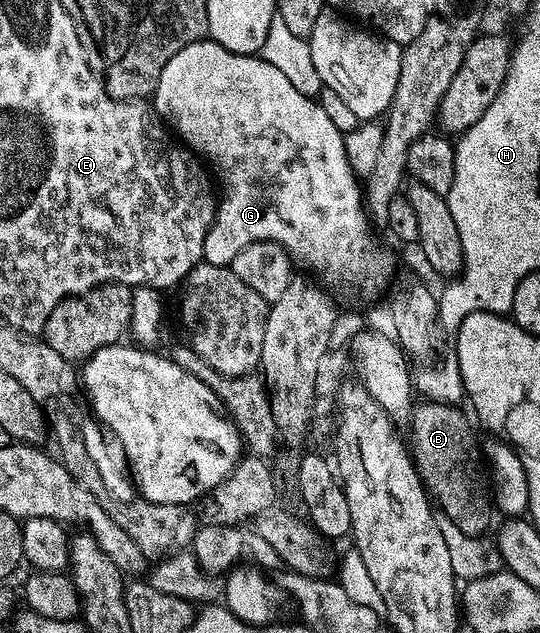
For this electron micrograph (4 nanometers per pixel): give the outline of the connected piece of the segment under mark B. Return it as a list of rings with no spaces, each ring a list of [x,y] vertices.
[[[420,400],[412,411],[412,423],[409,426],[409,452],[415,469],[427,489],[427,495],[437,506],[438,512],[449,515],[465,535],[474,537],[484,536],[491,525],[491,513],[493,514],[492,488],[489,484],[488,474],[485,472],[484,454],[481,452],[480,438],[475,438],[467,417],[462,413],[462,408],[446,405],[440,401]]]

